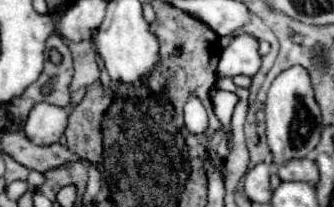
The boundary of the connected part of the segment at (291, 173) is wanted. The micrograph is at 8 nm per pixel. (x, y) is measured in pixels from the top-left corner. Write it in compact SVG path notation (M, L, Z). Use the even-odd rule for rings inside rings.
M304 158L304 160L288 160L288 164L280 164L276 168L276 172L284 182L298 182L298 180L306 180L310 184L318 182L318 168L308 158Z

